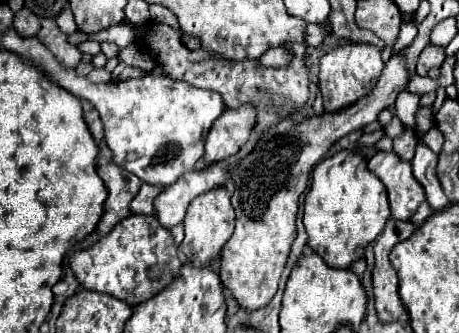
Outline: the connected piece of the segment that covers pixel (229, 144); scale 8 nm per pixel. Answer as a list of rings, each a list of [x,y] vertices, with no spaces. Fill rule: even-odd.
[[[246,103],[238,109],[226,109],[218,121],[214,121],[212,131],[206,135],[206,157],[204,161],[218,163],[234,155],[256,127],[256,107]]]

